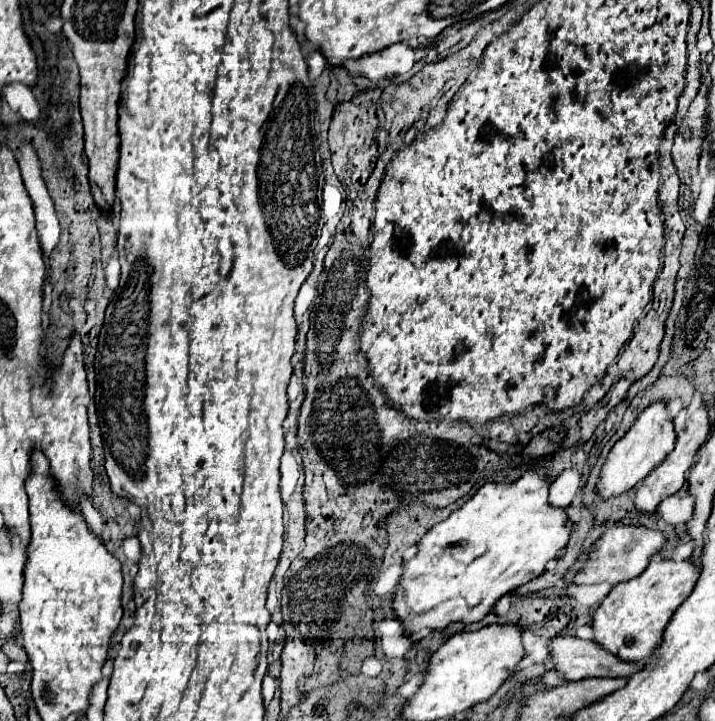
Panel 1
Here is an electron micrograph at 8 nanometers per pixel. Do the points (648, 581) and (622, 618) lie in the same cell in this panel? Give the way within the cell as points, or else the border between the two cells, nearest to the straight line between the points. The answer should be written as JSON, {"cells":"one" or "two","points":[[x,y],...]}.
{"cells":"one","points":[[632,599]]}

